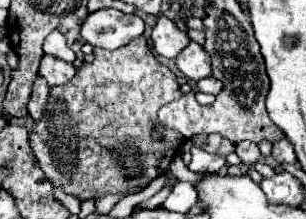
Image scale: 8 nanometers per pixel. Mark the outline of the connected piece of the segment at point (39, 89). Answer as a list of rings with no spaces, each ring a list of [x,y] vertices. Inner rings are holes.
[[[38,75],[34,81],[34,87],[32,87],[32,93],[30,93],[30,101],[28,101],[28,115],[32,119],[40,119],[46,105],[48,105],[48,85]]]

